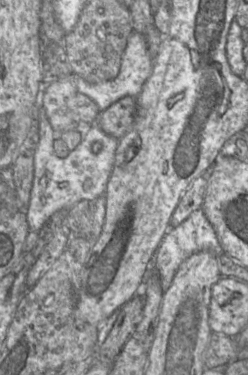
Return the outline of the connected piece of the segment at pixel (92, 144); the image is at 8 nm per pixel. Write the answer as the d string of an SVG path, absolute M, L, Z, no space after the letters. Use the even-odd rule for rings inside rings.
M41 106L39 109L39 142L34 156L34 178L30 201L24 209L30 231L39 232L50 217L61 209L70 209L81 200L95 201L105 194L115 162L119 140L106 134L96 124L86 132L79 145L67 157L58 157L53 142L59 135L52 128Z

